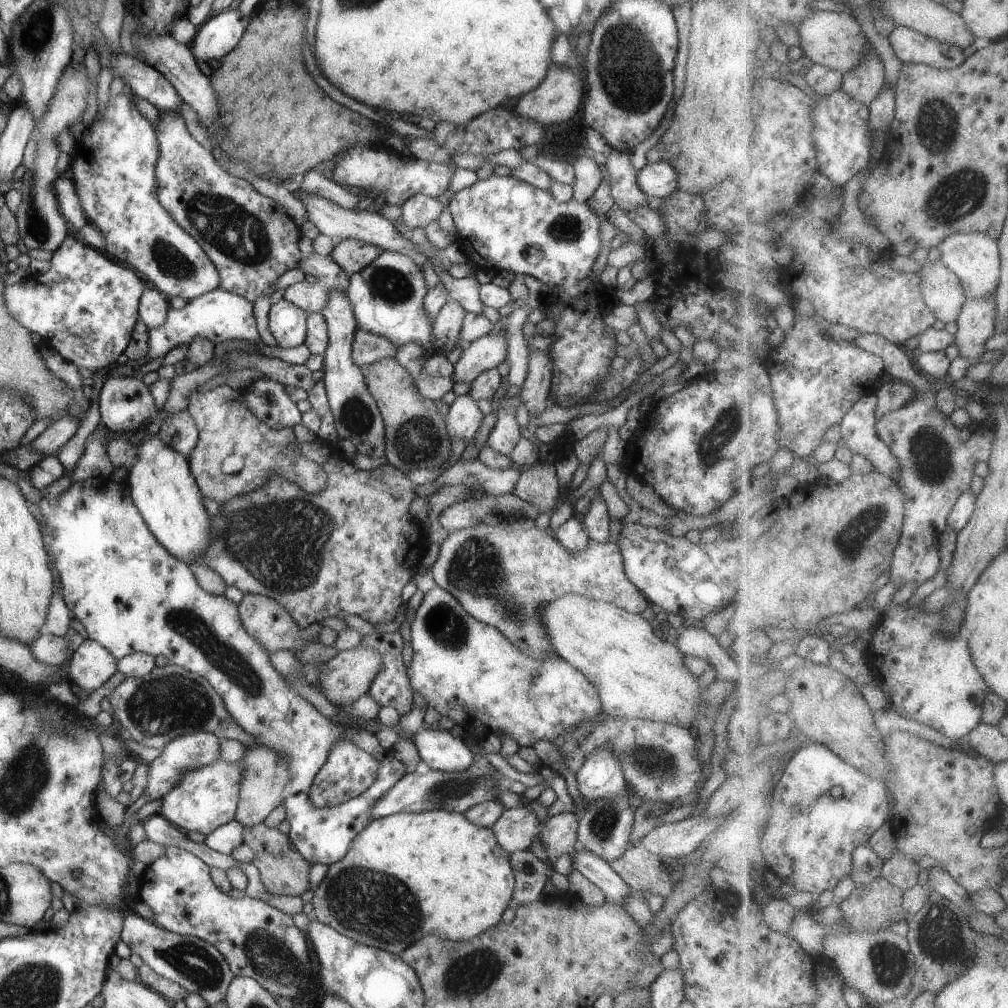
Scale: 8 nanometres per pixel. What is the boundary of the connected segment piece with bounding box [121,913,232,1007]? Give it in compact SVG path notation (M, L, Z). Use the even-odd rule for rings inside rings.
M136 913L123 915L121 940L154 972L179 984L188 994L200 995L209 1007L225 1002L232 979L231 968L219 950L209 942L167 931Z

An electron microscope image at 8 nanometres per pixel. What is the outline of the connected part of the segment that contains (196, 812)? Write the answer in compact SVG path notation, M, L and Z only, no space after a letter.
M220 758L211 765L186 773L182 782L162 799L159 814L185 833L202 832L208 836L220 825L235 820L241 780L241 762L227 763Z

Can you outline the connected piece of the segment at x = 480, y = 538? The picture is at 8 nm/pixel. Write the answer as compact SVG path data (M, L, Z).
M478 523L476 526L473 526L471 529L462 531L460 534L451 535L447 537L444 542L440 545L440 554L436 562L429 569L432 572L432 576L438 585L438 587L444 588L450 592L452 596L462 605L462 608L466 610L472 618L478 619L480 622L483 622L485 625L494 627L498 629L520 652L529 655L530 658L544 660L554 659L555 657L560 658L559 654L556 652L556 649L552 646L552 643L549 639L549 634L547 633L546 627L543 625L543 607L547 604L550 604L552 601L555 601L559 597L562 597L565 594L580 595L592 600L604 601L605 603L612 603L618 608L626 610L626 612L640 615L648 606L651 606L651 602L645 598L645 596L638 590L633 582L629 581L627 574L624 572L623 567L623 556L620 552L620 547L614 540L608 542L599 543L595 540L589 539L587 547L583 551L578 551L577 553L570 553L569 550L566 550L549 531L549 529L539 529L534 526L530 530L523 532L515 532L504 526L495 525L491 527L485 523Z

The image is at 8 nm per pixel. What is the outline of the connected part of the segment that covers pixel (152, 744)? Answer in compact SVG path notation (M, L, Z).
M168 663L164 667L154 667L143 677L126 677L120 685L112 692L109 699L113 708L113 716L125 731L128 730L130 738L144 744L150 748L164 748L174 739L183 737L195 732L209 732L215 734L219 739L234 739L241 742L244 746L254 742L253 736L246 732L228 712L221 694L212 688L207 678L201 677L196 673L190 672L178 665Z

